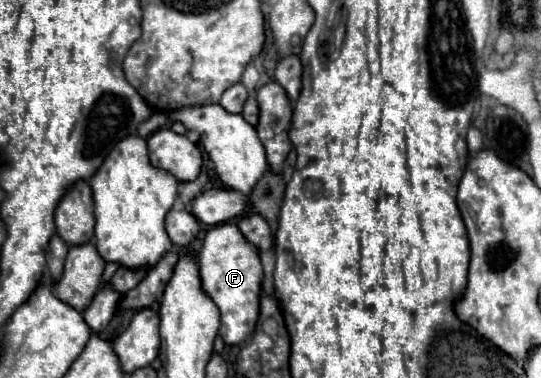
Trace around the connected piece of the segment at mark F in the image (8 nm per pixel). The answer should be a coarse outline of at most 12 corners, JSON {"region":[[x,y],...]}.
{"region":[[237,224],[199,250],[225,344],[255,330],[263,268]]}

